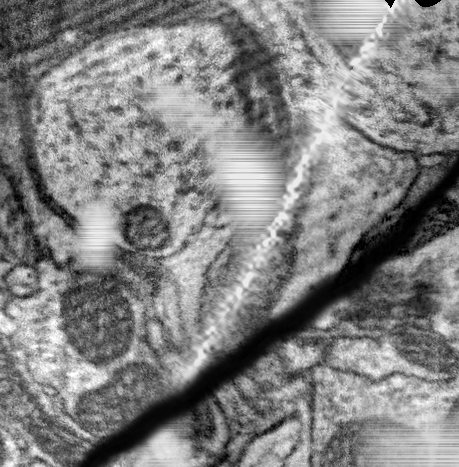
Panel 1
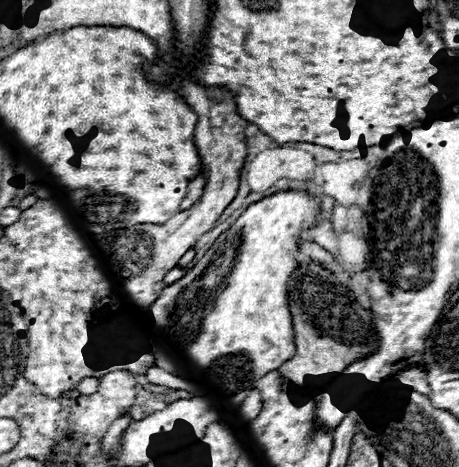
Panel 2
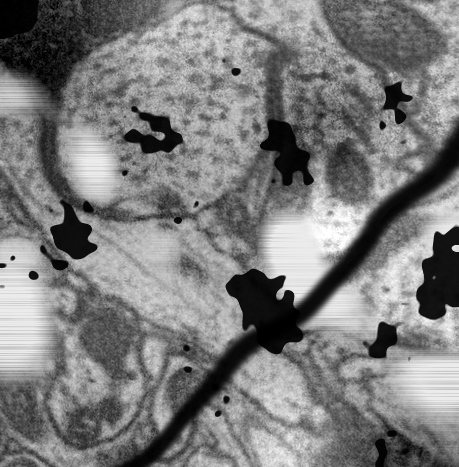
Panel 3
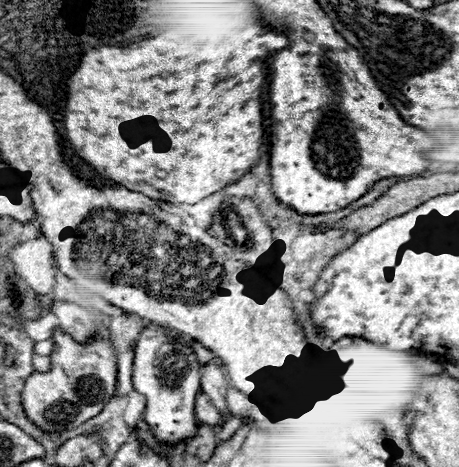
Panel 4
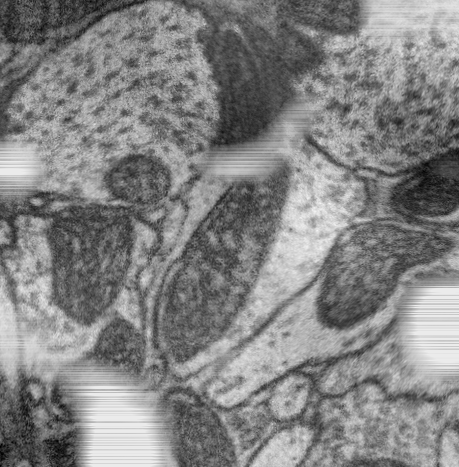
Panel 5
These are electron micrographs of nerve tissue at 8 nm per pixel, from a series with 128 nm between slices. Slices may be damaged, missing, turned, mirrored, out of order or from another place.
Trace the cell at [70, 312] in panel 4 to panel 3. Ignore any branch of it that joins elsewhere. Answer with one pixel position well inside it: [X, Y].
[65, 299]

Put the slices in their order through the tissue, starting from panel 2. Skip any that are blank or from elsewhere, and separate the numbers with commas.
2, 5, 1, 3, 4

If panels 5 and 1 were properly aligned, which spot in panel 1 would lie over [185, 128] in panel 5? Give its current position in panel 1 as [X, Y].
[193, 180]

